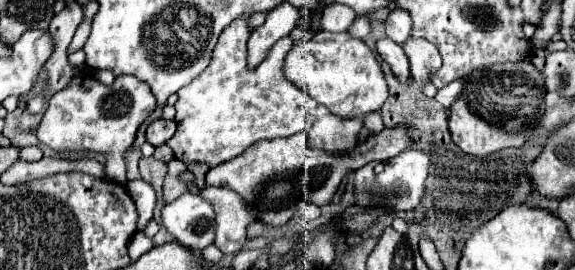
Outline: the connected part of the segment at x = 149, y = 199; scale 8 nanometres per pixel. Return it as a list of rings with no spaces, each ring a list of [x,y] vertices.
[[[130,180],[130,182],[126,182],[126,188],[128,188],[128,194],[132,196],[132,200],[136,204],[138,230],[142,232],[146,228],[146,224],[152,220],[152,210],[156,204],[154,188],[144,180]]]

